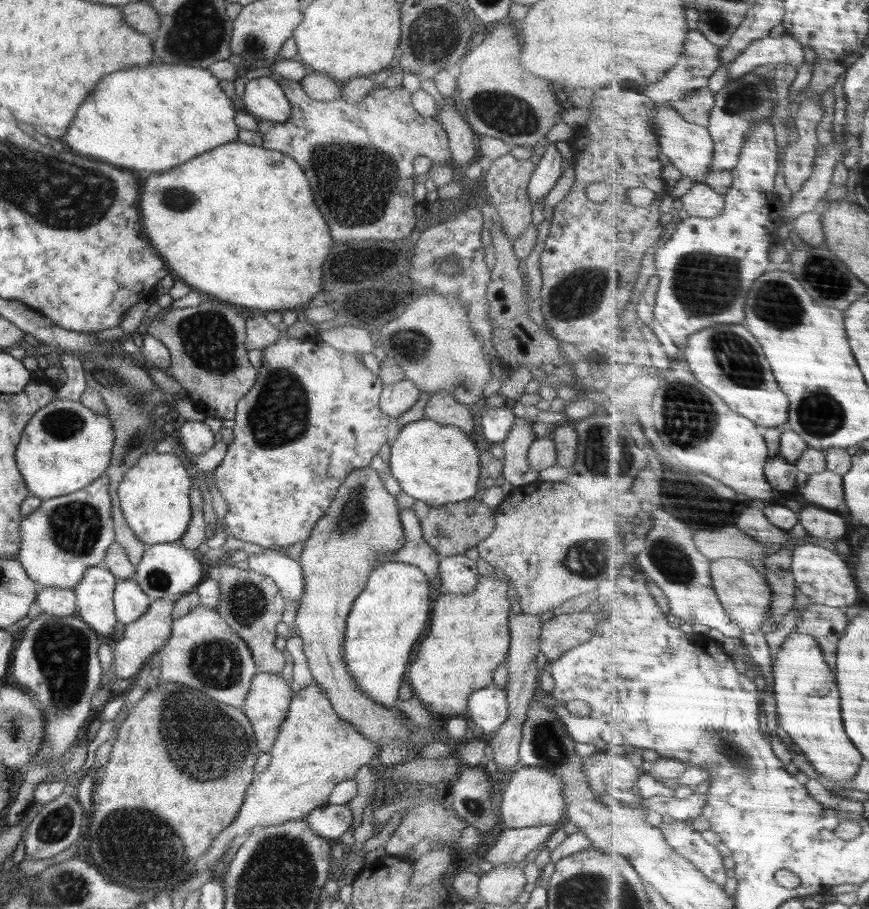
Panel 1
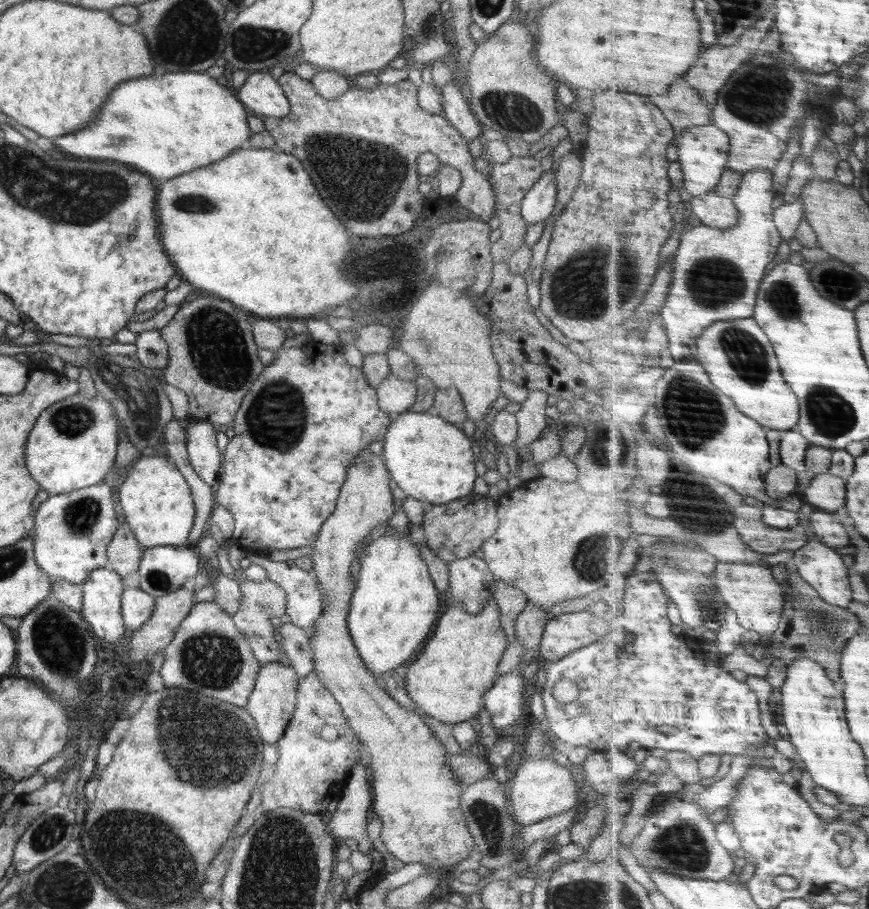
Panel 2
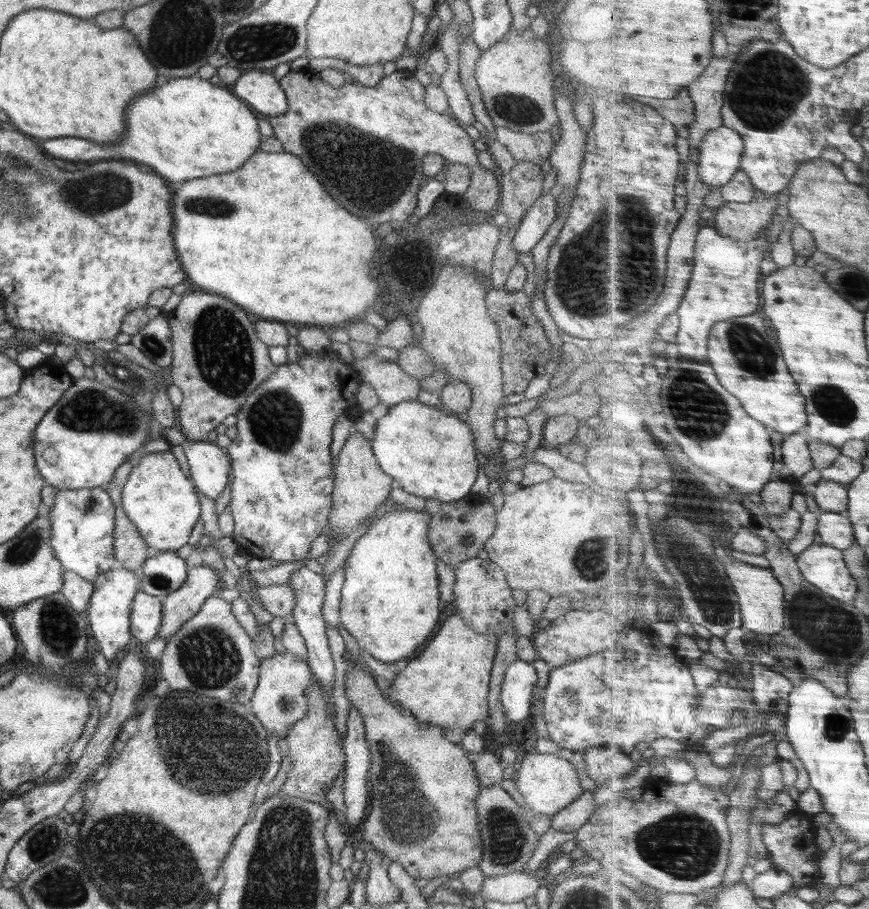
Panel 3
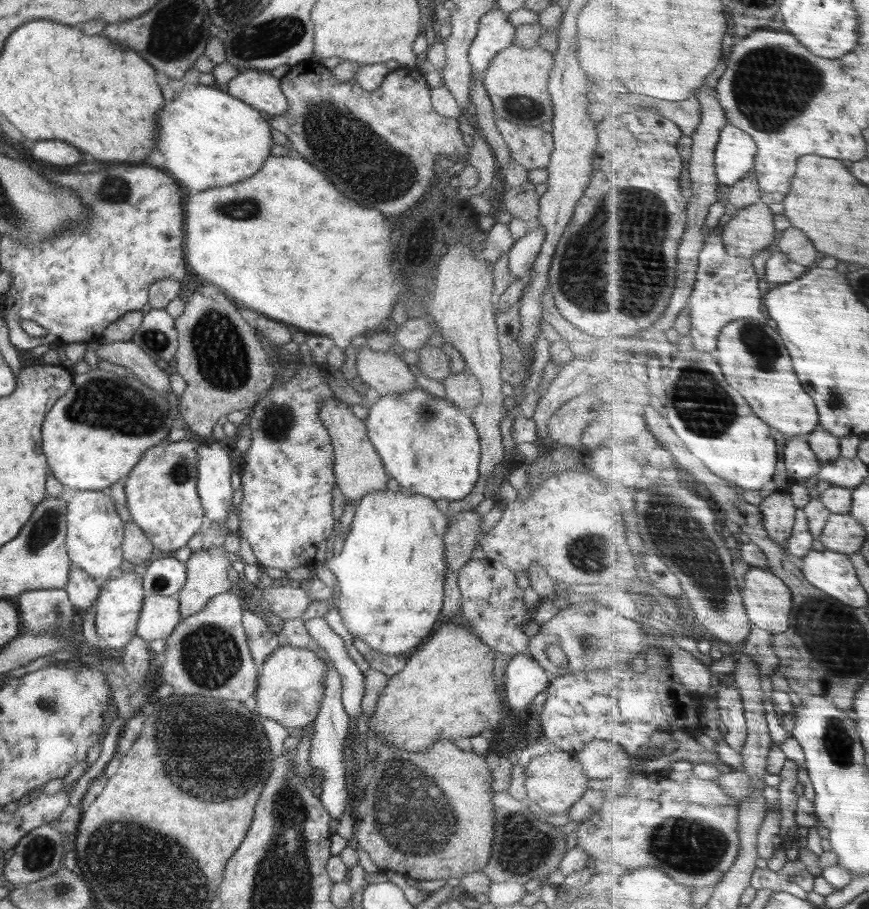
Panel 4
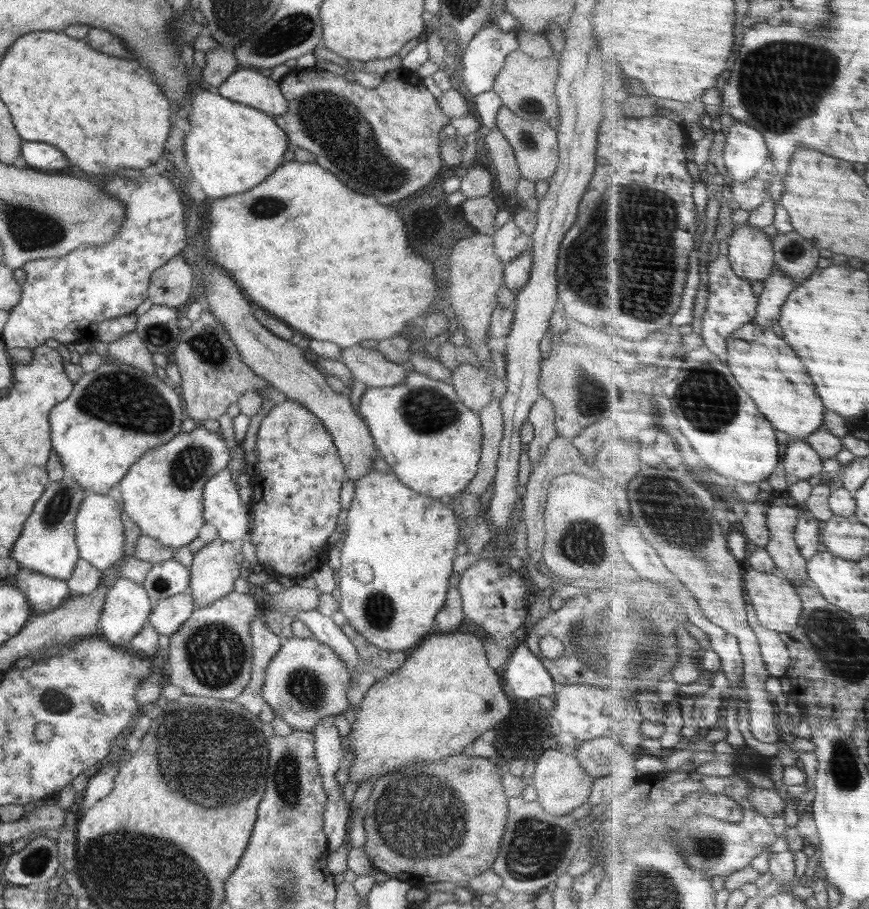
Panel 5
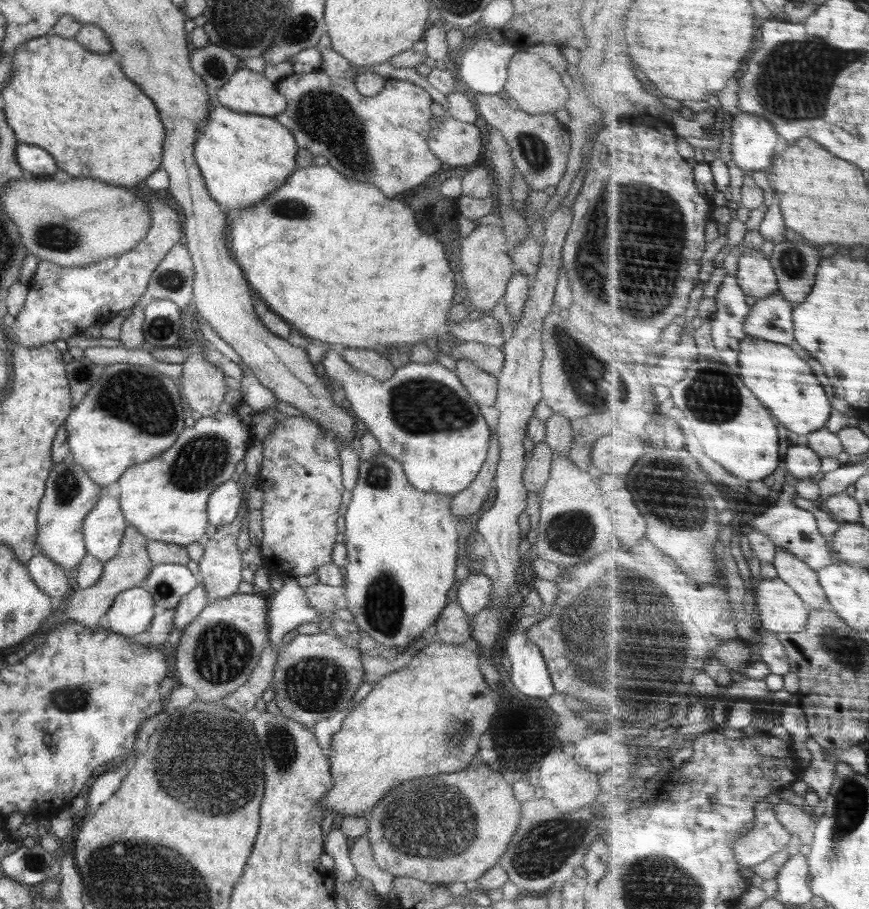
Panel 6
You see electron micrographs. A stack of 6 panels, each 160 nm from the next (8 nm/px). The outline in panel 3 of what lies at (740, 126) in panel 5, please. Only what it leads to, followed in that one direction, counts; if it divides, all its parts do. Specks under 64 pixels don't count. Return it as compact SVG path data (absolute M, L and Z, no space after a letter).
M724 125L710 132L699 150L702 180L710 188L723 187L743 168L746 141L741 132Z

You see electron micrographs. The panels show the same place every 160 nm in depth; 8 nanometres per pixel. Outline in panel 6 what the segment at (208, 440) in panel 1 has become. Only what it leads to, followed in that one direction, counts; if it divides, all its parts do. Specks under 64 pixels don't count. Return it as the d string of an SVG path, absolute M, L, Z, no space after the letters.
M228 480L210 494L207 502L210 524L222 527L241 516L245 506L242 489L236 482Z

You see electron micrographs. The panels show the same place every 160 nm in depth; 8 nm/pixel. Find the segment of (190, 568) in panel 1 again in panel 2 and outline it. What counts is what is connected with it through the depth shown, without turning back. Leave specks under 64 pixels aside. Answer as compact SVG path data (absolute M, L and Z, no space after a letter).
M154 546L143 548L142 559L138 565L139 588L151 594L155 599L182 588L182 584L198 574L202 558L196 554L193 546Z

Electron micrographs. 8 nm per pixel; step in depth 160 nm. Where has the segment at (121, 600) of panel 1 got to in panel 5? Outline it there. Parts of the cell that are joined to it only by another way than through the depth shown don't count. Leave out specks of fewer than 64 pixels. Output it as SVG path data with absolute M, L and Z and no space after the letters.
M190 592L175 594L154 602L148 622L164 636L174 634L189 618L195 609L194 597Z

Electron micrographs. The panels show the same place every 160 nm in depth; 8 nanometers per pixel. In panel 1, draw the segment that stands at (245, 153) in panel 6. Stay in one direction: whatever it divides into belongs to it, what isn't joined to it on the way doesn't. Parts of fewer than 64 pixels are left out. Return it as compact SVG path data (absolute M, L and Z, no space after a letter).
M148 66L116 70L102 77L102 82L94 88L90 98L78 108L74 122L64 138L74 153L92 156L94 160L108 162L112 166L124 166L134 170L148 172L170 172L174 166L180 166L199 154L222 144L237 140L239 127L234 121L235 109L230 99L208 69L194 66Z

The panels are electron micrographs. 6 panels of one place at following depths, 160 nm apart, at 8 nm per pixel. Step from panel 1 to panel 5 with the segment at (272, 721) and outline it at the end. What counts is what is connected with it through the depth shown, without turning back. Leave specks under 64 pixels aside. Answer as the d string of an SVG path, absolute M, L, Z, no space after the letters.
M293 636L282 641L279 652L270 661L261 696L292 728L313 731L321 718L345 713L349 708L346 693L351 685L351 674L334 650L316 638Z

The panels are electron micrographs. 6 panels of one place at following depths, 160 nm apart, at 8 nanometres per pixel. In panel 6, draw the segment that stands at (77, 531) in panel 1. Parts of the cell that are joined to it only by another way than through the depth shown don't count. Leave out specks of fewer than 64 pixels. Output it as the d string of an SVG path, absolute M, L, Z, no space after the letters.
M102 494L83 520L87 554L103 564L118 554L128 523L119 500Z

